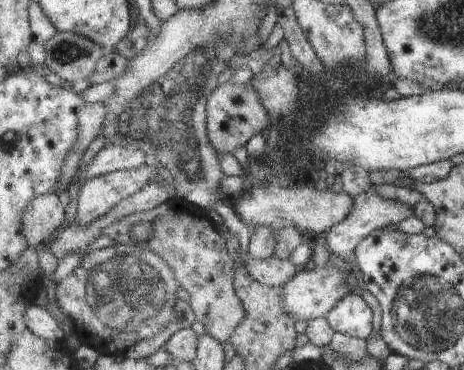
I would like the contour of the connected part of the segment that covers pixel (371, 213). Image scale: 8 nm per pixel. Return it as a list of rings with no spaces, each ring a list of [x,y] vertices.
[[[371,184],[364,193],[355,196],[355,207],[350,211],[350,214],[341,223],[332,227],[325,236],[329,253],[338,255],[345,259],[345,261],[348,261],[354,267],[354,271],[357,274],[360,274],[361,271],[356,253],[362,241],[369,238],[373,233],[382,231],[383,227],[398,225],[399,222],[413,216],[413,207],[396,200],[381,197],[379,189],[381,189],[379,184]]]

